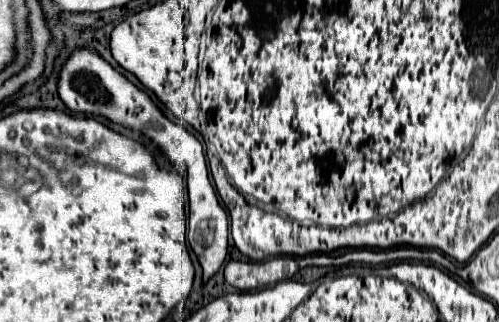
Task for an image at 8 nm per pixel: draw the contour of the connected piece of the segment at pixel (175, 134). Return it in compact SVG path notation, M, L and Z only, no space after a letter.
M87 46L75 48L69 54L69 58L65 60L59 72L57 90L69 110L83 112L89 116L105 116L111 122L119 122L127 128L135 128L146 139L151 140L154 146L163 150L166 161L185 180L187 178L187 190L189 190L187 240L203 268L203 280L209 280L213 274L217 274L227 260L227 212L219 204L219 198L211 186L201 142L183 126L163 116L163 112L153 104L153 100L143 90L139 90L119 70L115 70L101 54L97 54Z

